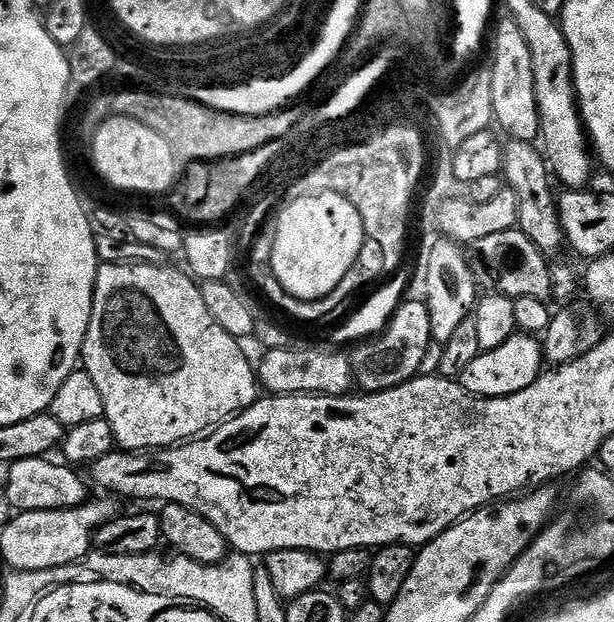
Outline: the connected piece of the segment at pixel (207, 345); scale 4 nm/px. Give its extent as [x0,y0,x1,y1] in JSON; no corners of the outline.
[83,263,259,451]

